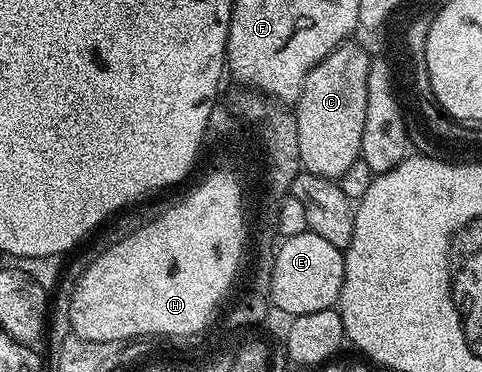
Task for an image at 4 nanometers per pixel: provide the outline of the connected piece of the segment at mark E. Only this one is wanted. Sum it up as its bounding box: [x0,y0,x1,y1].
[269,231,344,317]

